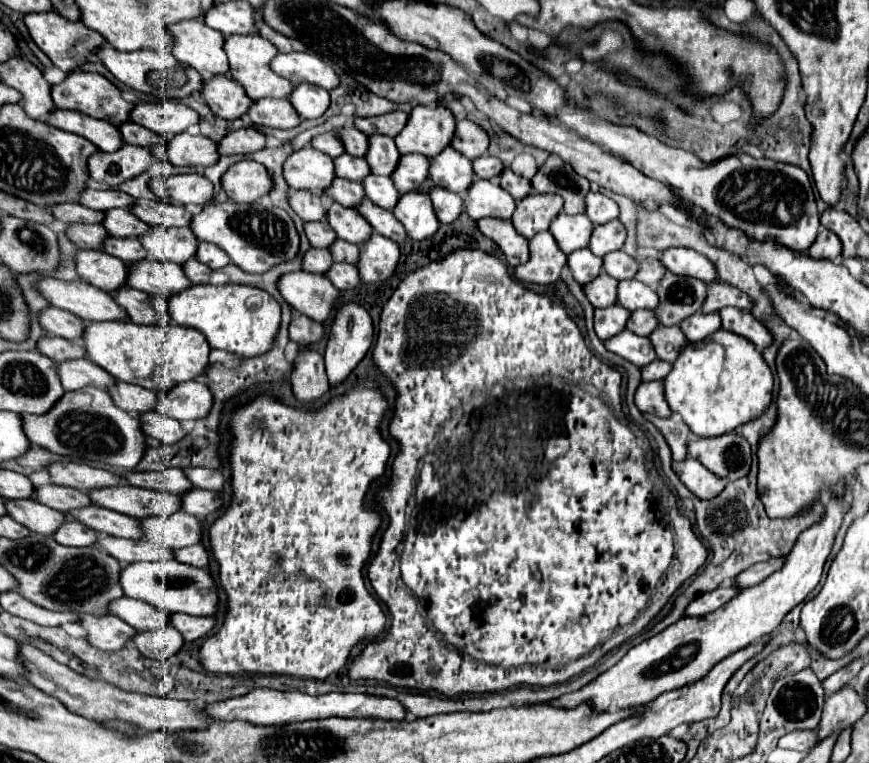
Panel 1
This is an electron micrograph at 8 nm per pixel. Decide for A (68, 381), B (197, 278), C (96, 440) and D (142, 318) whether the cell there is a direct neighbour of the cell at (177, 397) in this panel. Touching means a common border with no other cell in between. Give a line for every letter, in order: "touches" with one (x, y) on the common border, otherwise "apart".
A: apart
B: apart
C: apart
D: apart

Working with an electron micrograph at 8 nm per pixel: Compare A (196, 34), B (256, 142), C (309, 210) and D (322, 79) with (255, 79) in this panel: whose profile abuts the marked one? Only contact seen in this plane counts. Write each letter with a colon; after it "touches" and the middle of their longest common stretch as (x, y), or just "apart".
A: touches (227, 56)
B: apart
C: apart
D: touches (280, 74)

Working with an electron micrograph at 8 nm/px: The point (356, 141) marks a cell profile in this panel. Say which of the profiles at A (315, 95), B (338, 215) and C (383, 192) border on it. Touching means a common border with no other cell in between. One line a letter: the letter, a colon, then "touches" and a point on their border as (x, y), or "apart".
A: apart
B: apart
C: apart

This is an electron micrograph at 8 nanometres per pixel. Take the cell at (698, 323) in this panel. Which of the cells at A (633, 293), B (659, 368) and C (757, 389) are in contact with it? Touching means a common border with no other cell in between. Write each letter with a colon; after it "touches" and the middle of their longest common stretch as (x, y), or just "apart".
A: apart
B: apart
C: touches (706, 338)

